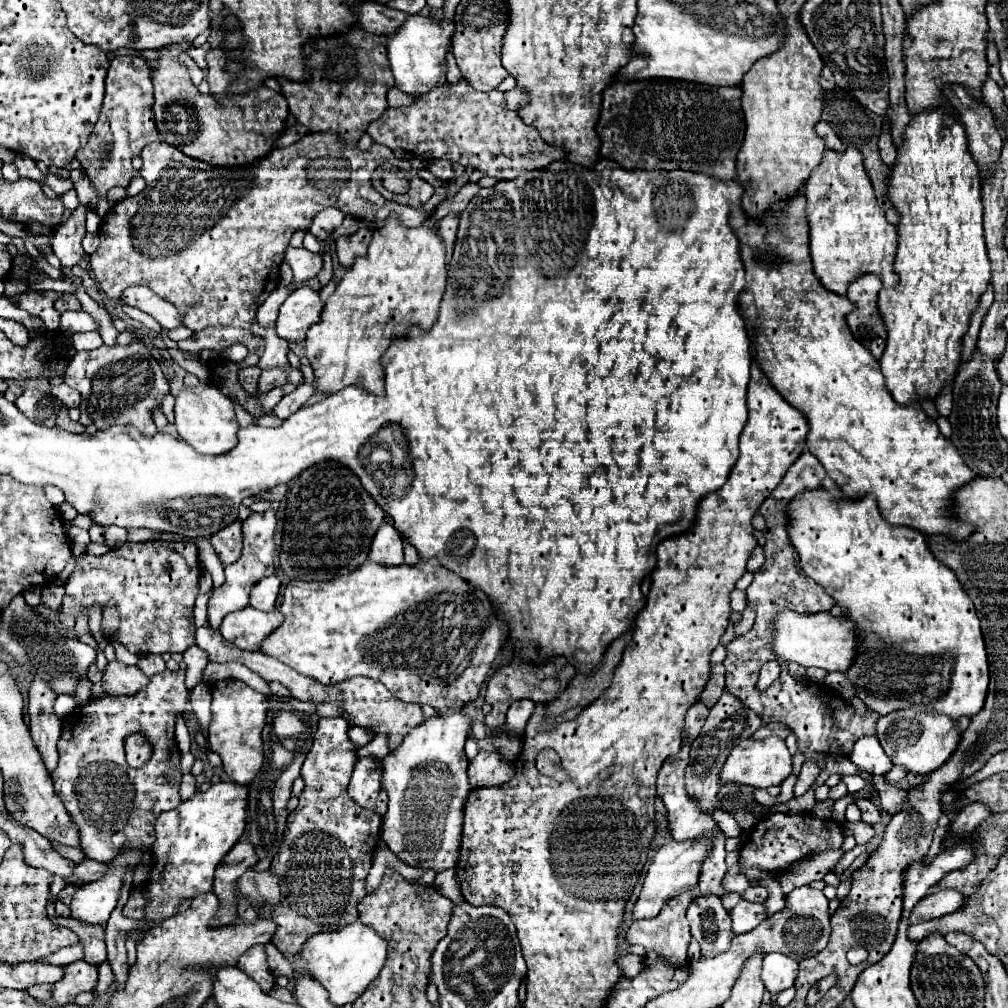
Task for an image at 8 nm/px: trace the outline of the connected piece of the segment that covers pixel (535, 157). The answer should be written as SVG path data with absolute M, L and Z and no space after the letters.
M465 78L457 84L443 84L443 86L433 88L427 94L417 96L413 100L413 104L407 108L387 108L379 120L369 124L367 134L373 138L373 142L385 144L391 150L405 150L423 160L447 158L447 160L459 162L463 166L473 166L475 170L483 172L485 176L493 176L497 180L517 178L525 170L545 168L549 162L565 156L563 148L547 144L533 126L527 126L521 120L517 110L507 108L505 94L501 90L495 88L489 92L479 92Z

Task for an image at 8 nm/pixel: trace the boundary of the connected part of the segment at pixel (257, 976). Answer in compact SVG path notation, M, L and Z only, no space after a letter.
M255 944L253 948L249 948L249 952L245 952L239 962L237 962L237 968L243 970L249 978L253 978L261 990L265 994L269 994L269 990L273 988L275 984L275 978L269 970L269 964L267 964L267 954L265 954L265 944Z

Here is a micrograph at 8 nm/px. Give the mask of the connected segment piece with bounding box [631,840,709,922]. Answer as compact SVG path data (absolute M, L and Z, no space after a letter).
M671 840L669 844L665 844L663 848L657 850L645 882L643 882L643 890L639 900L635 902L635 910L631 914L631 920L647 920L647 918L655 918L659 914L659 910L665 906L665 902L669 902L671 898L689 892L697 886L697 876L699 876L699 868L701 868L701 860L705 858L705 848L709 848L709 840L701 840L701 844L689 844L689 842L675 842Z

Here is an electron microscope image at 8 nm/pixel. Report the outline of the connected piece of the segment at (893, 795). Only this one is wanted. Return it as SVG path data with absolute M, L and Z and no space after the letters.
M871 776L871 778L873 778L873 784L875 784L877 792L879 792L879 800L881 800L883 812L889 812L889 814L899 812L903 808L905 790L899 790L893 784L887 784L881 776Z

